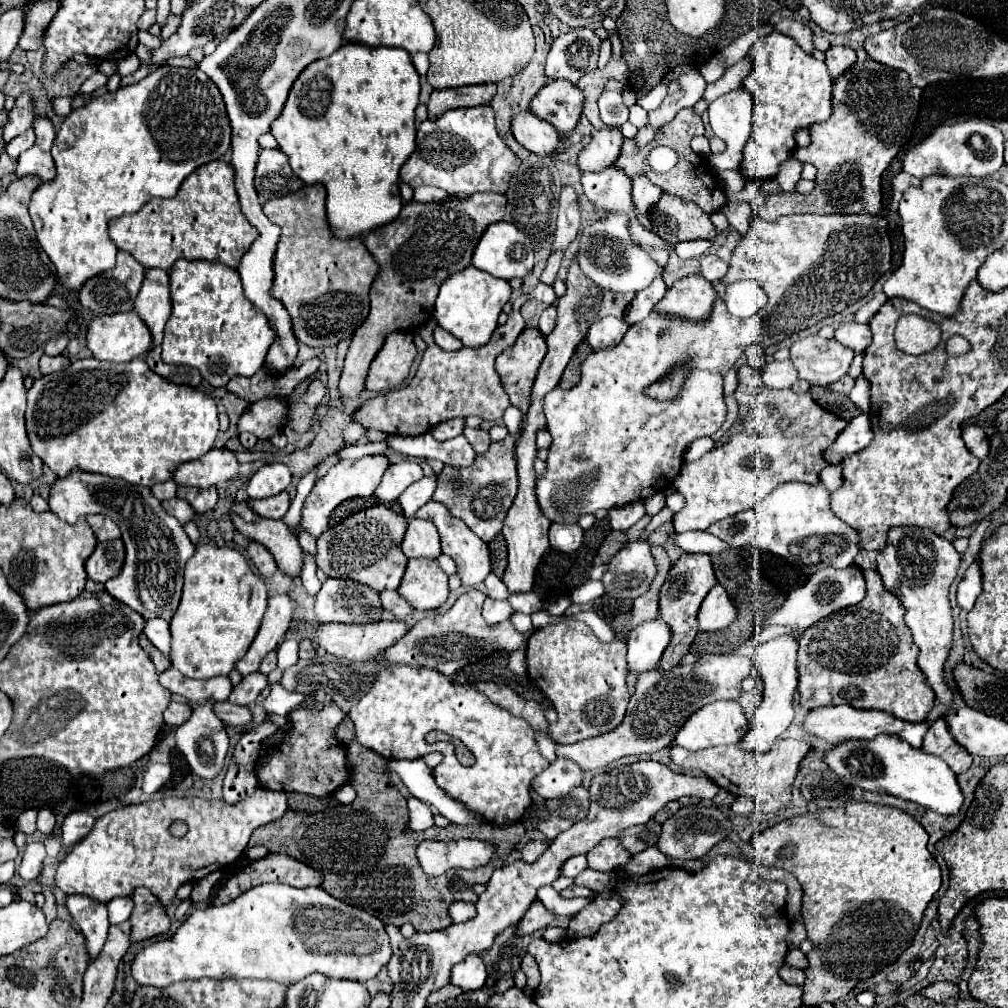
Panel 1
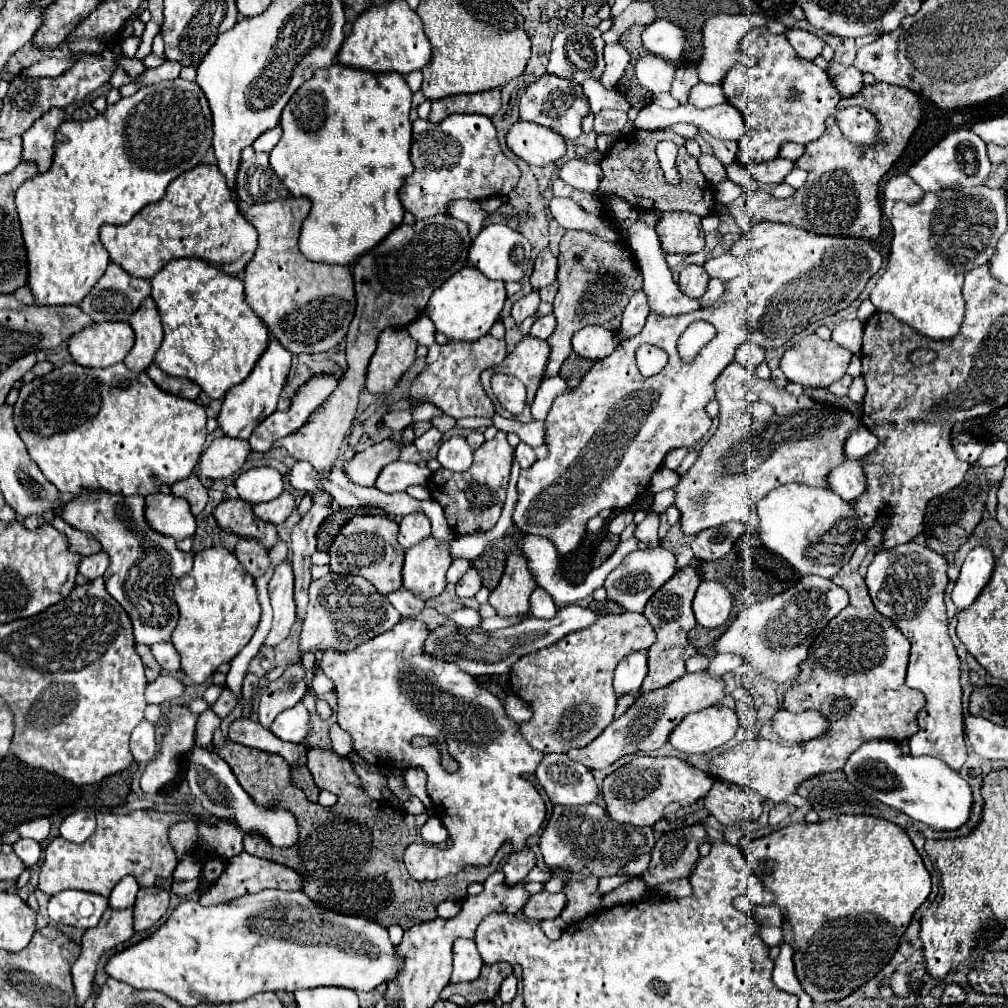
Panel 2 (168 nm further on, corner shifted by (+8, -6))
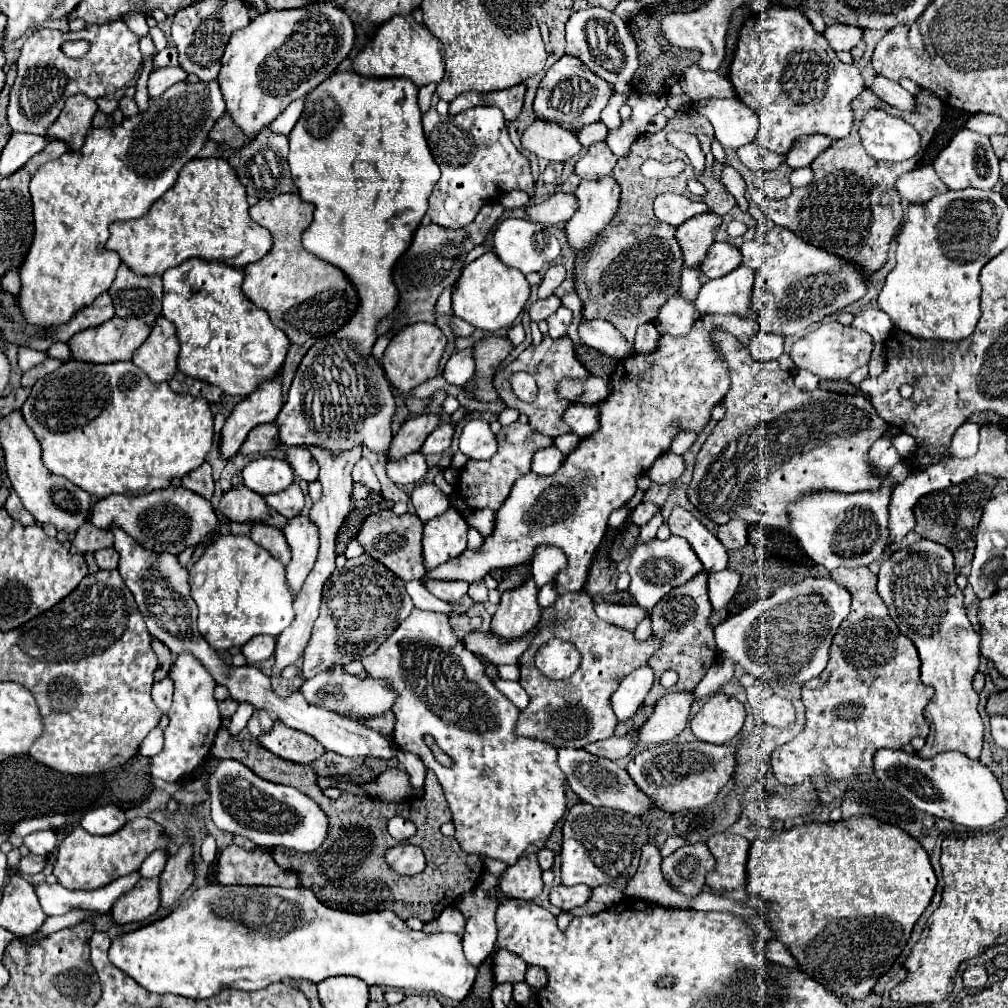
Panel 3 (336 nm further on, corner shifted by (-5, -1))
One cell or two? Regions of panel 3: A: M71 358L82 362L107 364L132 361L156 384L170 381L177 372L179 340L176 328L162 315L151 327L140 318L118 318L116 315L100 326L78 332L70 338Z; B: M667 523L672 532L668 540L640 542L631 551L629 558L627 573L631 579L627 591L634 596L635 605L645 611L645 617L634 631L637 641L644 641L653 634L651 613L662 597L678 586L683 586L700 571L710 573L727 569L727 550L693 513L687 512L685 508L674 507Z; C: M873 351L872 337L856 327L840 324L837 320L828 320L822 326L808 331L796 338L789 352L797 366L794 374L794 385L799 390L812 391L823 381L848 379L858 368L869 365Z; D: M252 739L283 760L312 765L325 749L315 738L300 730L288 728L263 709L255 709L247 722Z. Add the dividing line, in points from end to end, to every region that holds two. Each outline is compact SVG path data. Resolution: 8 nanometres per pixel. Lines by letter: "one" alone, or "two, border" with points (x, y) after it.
A: two, border (151, 327), (149, 334), (133, 352), (131, 360)
B: two, border (672, 535), (682, 537), (687, 542), (704, 570)
C: two, border (797, 369), (807, 369), (822, 379)
D: two, border (275, 719), (271, 727), (261, 732), (256, 739)

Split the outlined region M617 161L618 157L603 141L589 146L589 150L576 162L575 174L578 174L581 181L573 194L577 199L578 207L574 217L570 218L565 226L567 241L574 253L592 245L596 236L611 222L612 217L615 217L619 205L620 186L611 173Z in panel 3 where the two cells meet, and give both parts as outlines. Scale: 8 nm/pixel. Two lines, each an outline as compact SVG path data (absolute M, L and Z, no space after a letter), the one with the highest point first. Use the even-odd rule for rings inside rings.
M605 141L597 142L589 146L589 150L576 162L575 174L580 179L607 176L612 173L617 161L618 157Z
M610 173L607 176L595 177L595 179L581 179L580 185L573 194L577 199L578 207L574 217L566 223L565 234L573 252L578 253L592 245L596 236L611 222L612 217L615 217L619 205L620 186Z

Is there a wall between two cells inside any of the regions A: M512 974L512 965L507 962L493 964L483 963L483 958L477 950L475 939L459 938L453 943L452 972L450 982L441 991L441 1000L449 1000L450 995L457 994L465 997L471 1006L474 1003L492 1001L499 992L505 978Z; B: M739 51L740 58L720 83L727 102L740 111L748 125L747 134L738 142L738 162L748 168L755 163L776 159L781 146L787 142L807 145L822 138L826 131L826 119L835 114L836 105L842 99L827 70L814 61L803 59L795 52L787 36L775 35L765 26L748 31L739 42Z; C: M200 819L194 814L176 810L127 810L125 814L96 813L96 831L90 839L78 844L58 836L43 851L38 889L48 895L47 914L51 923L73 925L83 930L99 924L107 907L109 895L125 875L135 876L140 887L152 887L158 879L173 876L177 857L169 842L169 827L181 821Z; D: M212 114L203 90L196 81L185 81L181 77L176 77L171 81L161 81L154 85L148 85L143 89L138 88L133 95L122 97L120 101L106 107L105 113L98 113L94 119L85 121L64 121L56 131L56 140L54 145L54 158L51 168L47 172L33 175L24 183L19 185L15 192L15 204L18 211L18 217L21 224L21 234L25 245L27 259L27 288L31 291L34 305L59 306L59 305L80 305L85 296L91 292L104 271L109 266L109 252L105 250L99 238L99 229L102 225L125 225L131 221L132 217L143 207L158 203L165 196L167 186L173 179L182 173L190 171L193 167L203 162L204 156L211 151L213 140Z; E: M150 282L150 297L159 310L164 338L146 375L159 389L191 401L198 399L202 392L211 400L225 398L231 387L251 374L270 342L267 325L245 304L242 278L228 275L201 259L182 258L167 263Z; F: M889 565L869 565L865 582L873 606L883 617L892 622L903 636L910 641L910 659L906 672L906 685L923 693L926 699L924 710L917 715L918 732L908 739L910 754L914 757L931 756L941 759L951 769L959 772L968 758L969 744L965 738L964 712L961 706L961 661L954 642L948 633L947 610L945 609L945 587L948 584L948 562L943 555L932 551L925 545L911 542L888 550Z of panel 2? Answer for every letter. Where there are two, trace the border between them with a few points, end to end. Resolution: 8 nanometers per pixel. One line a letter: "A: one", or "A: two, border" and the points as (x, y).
A: two, border (484, 963), (476, 978), (469, 981), (450, 982)
B: one
C: two, border (49, 897), (66, 889), (77, 889), (102, 894), (108, 898)
D: one
E: two, border (153, 364), (156, 364), (167, 374), (188, 378), (202, 391)
F: one

